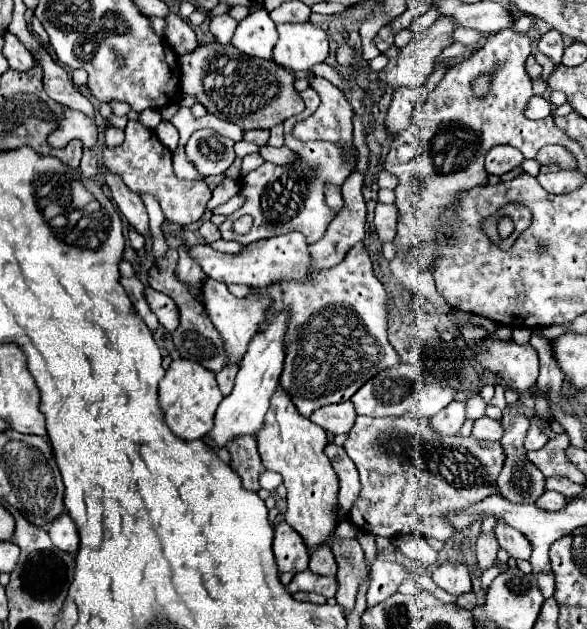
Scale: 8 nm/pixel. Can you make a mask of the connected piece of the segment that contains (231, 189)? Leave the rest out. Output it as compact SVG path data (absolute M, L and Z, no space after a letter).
M225 177L223 181L217 185L212 192L211 200L207 203L208 210L213 210L217 206L224 204L231 199L240 189L240 182L238 179Z

